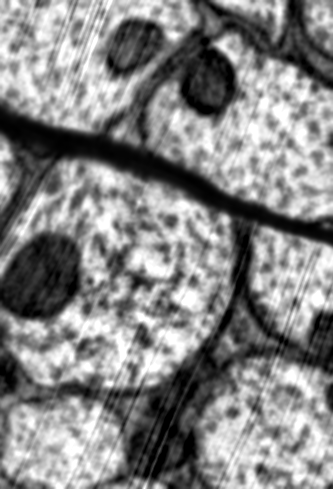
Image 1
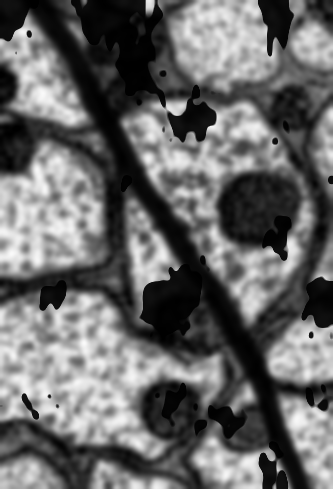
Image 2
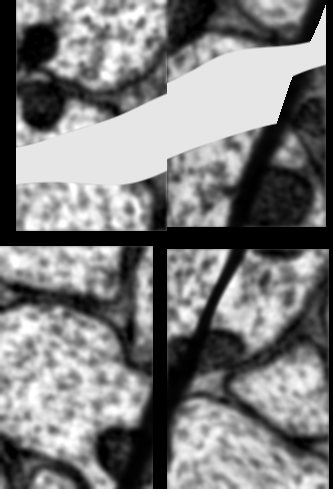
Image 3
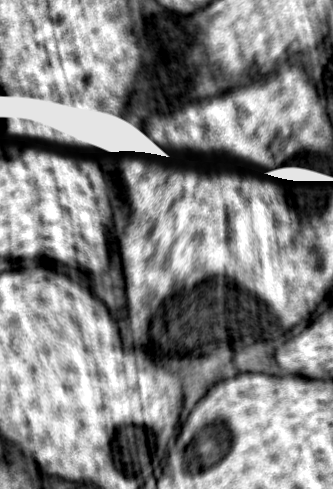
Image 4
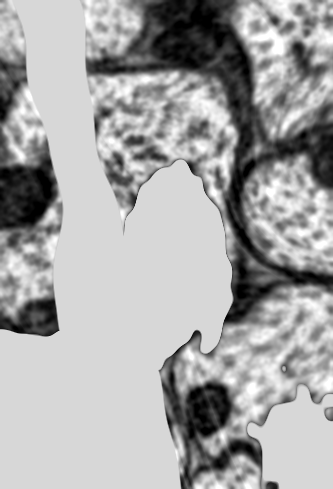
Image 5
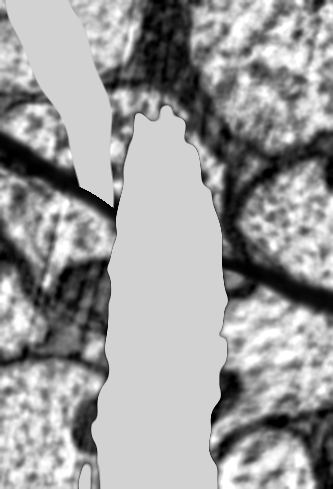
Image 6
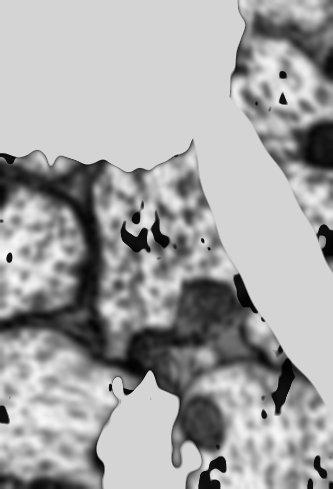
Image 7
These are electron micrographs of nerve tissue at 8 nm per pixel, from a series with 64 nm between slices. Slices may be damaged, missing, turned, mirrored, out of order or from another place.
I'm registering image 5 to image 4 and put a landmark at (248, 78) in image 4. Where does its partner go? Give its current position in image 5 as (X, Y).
(110, 68)

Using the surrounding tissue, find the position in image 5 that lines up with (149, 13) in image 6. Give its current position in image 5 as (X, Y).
(151, 5)

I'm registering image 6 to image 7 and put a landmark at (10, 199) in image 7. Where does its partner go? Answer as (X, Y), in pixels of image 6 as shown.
(321, 173)

